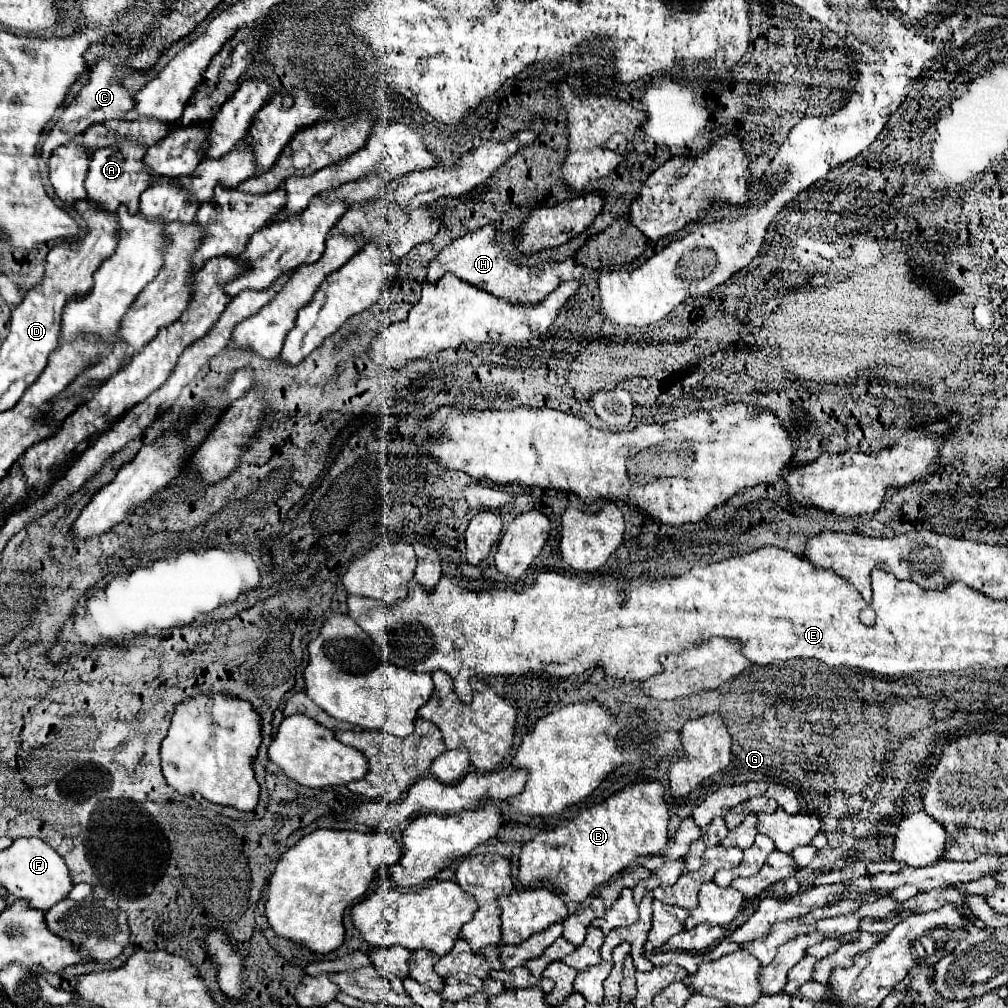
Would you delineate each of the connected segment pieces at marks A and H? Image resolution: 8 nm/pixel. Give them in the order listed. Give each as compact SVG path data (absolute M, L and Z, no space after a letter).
M132 143L126 145L126 151L124 151L124 145L122 149L116 149L116 145L96 149L90 157L90 171L84 183L88 197L108 211L116 211L120 203L126 203L130 213L138 213L140 195L150 185L150 173L146 173L146 165L142 165L144 155L146 155L146 149Z
M494 223L484 225L482 229L476 229L472 233L466 233L464 237L452 241L448 247L444 247L428 265L428 281L438 281L442 273L456 273L460 279L470 281L472 285L478 285L498 297L504 297L514 303L538 303L542 301L552 289L558 287L560 281L572 281L580 279L584 265L578 265L574 257L568 257L566 261L550 261L540 263L536 267L518 265L514 263L506 249L496 241L500 231Z

